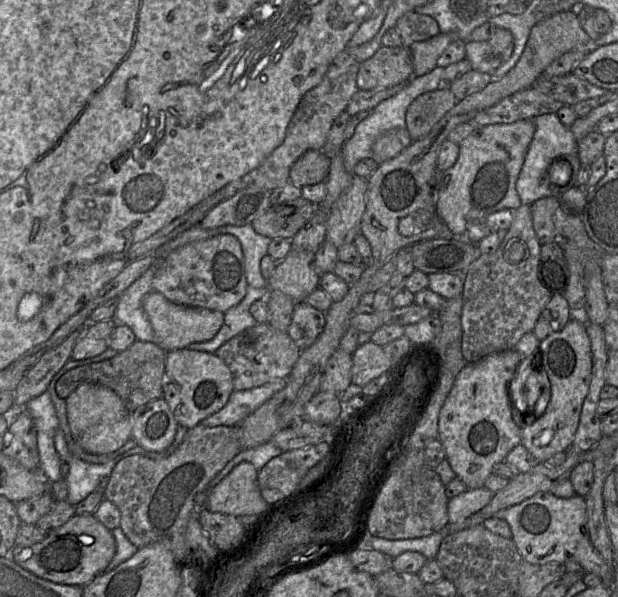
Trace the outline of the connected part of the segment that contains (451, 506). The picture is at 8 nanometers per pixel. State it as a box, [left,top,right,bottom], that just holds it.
[448,487,494,523]

